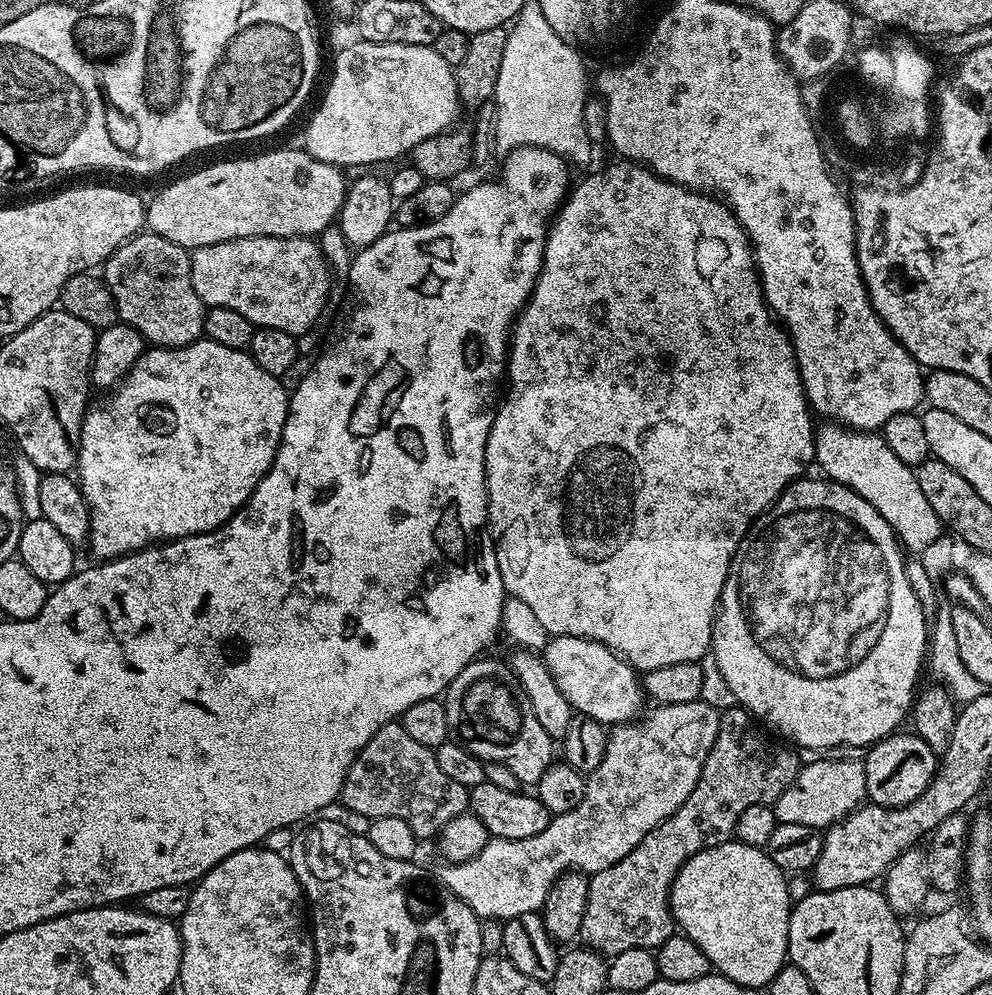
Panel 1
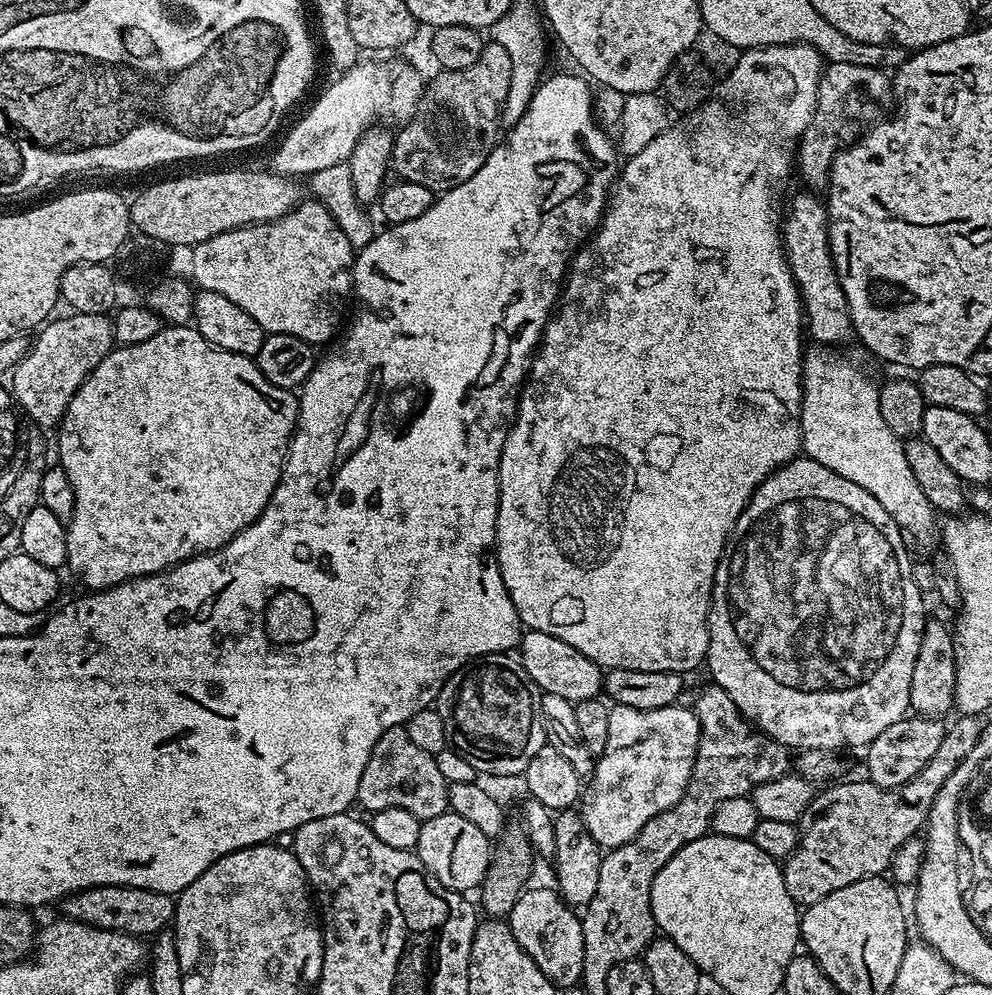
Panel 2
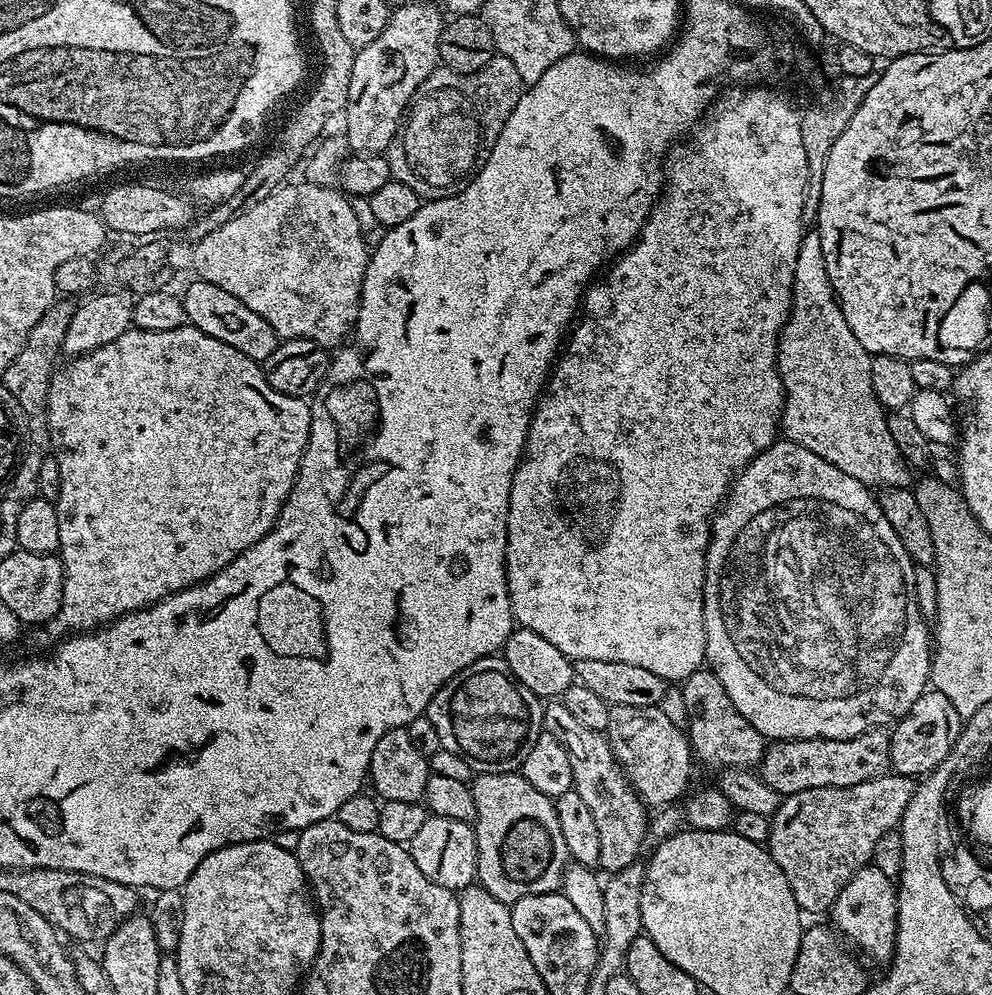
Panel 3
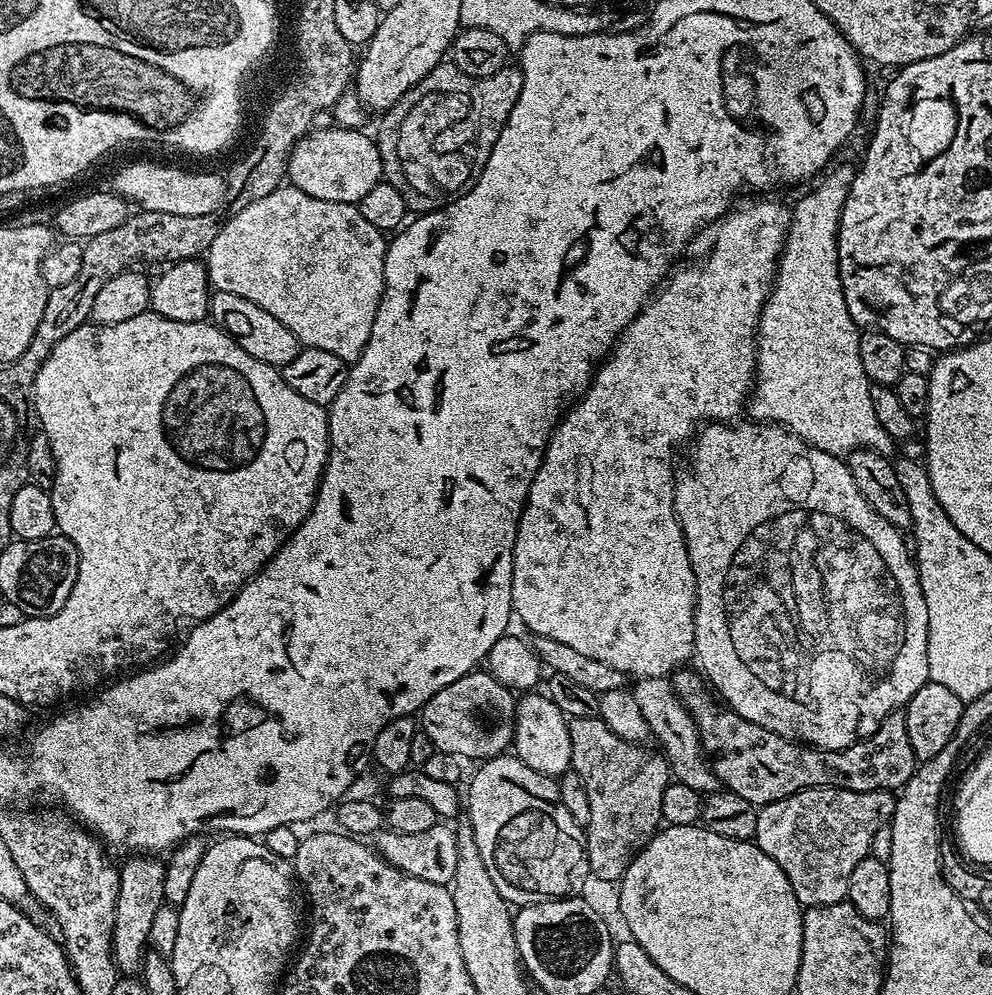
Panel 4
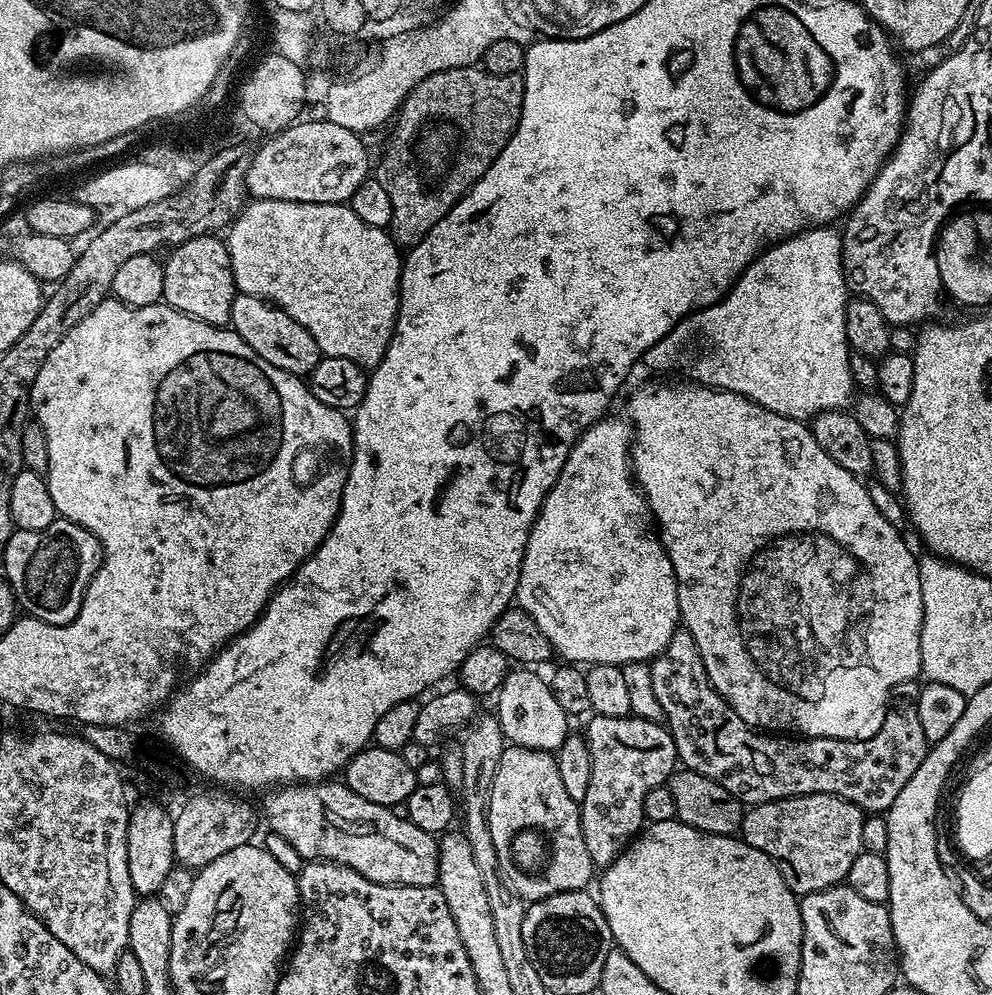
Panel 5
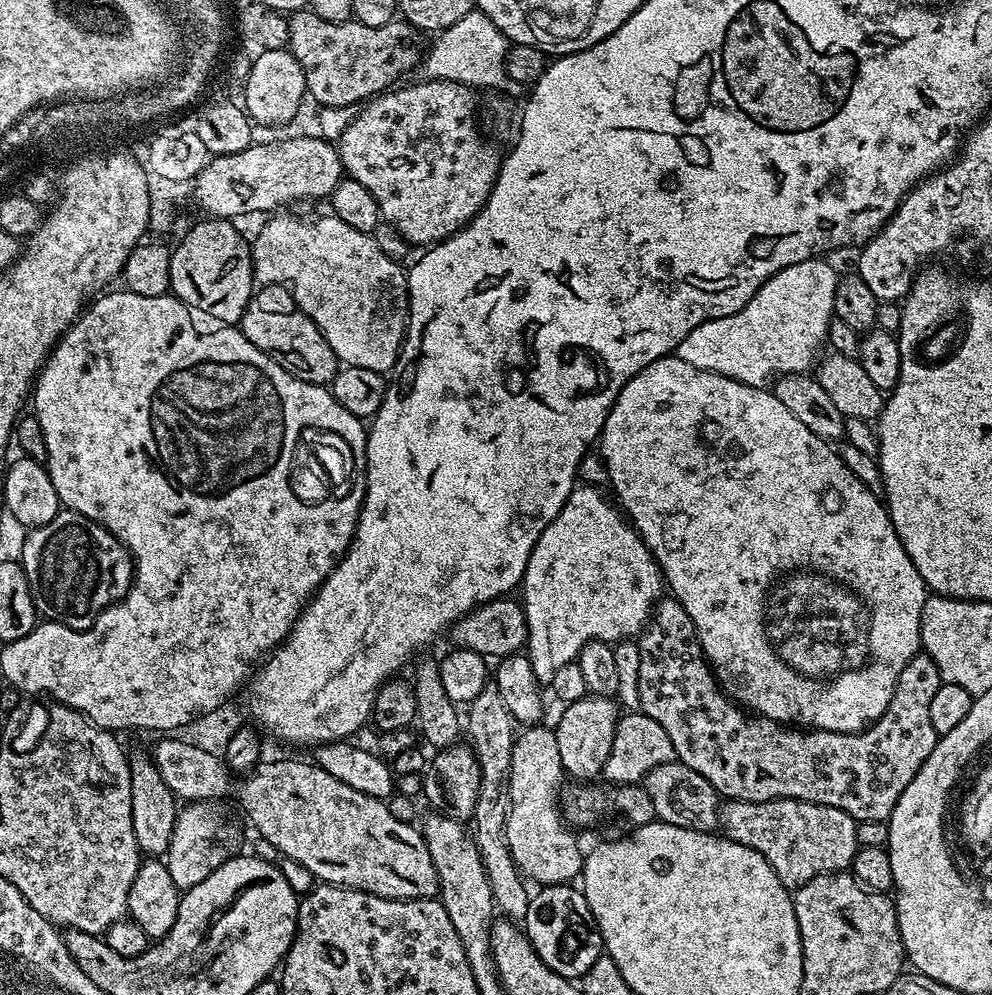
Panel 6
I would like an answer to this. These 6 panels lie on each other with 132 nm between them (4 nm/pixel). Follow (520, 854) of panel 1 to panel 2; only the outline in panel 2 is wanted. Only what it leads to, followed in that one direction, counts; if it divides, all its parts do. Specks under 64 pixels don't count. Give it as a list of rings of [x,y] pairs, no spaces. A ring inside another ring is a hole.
[[[679,703],[662,710],[634,710],[634,706],[621,704],[609,707],[610,730],[606,737],[606,750],[602,750],[595,761],[578,808],[586,830],[590,830],[594,842],[601,849],[611,850],[630,842],[636,837],[638,830],[642,830],[642,826],[650,822],[650,818],[670,810],[683,798],[698,754],[700,727],[695,711],[691,707],[680,707]]]

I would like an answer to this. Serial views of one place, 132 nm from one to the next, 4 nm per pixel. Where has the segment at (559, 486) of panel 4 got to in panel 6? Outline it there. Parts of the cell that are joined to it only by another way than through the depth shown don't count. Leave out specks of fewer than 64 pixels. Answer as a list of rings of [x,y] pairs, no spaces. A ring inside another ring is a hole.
[[[573,488],[554,522],[542,530],[530,554],[522,581],[522,607],[528,623],[526,655],[534,678],[541,686],[551,685],[554,674],[558,674],[562,666],[573,663],[589,640],[619,642],[639,637],[656,601],[661,599],[662,577],[652,551],[644,545],[644,539],[626,519],[625,513],[609,500],[596,488]]]

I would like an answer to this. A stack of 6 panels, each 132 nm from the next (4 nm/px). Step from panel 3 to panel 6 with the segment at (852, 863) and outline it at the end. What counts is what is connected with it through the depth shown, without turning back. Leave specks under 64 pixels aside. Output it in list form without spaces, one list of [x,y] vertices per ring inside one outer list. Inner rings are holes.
[[[725,799],[720,806],[720,828],[728,839],[742,846],[750,846],[770,862],[774,874],[784,887],[795,890],[810,878],[823,872],[843,872],[851,865],[858,847],[856,825],[850,814],[834,806],[815,804],[805,800],[749,800]]]

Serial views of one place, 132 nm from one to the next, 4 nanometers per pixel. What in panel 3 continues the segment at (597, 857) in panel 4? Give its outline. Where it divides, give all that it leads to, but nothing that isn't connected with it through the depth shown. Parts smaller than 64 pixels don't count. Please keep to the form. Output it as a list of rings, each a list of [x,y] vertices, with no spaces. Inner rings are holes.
[[[563,702],[544,704],[544,728],[562,742],[570,758],[572,787],[578,794],[582,794],[598,826],[599,867],[611,874],[637,863],[639,856],[636,855],[644,844],[644,835],[647,837],[650,832],[650,812],[632,788],[624,767],[616,761],[607,735],[582,726],[568,713]]]

